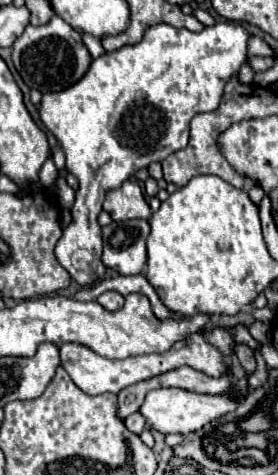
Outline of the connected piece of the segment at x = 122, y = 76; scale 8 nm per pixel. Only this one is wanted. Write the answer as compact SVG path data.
M218 22L202 32L190 32L170 24L156 24L144 32L138 44L126 44L114 52L94 58L86 74L76 84L60 92L42 94L38 108L40 120L60 140L66 154L66 168L78 180L76 200L72 204L72 222L66 226L56 244L56 258L68 270L74 282L80 286L94 286L104 278L106 266L102 262L102 226L98 224L98 214L102 212L106 192L118 188L134 172L148 168L152 162L162 162L166 156L188 146L192 116L216 110L224 84L238 72L242 62L248 60L248 36L250 34L246 28L236 22Z

